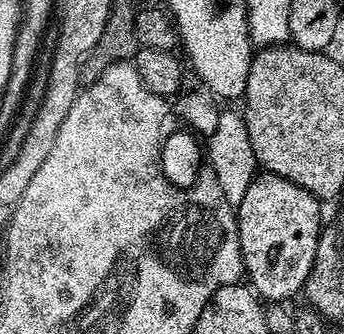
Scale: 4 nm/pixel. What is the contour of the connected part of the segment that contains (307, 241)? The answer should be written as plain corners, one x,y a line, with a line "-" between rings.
262,172
253,178
247,191
244,192
242,201
235,206
235,212
243,273
258,298
269,303
285,303
288,302
288,297
293,297
296,293
298,296
304,290
305,281
315,263
317,240
323,228
321,209
323,209
322,202
317,200
315,194
279,175

